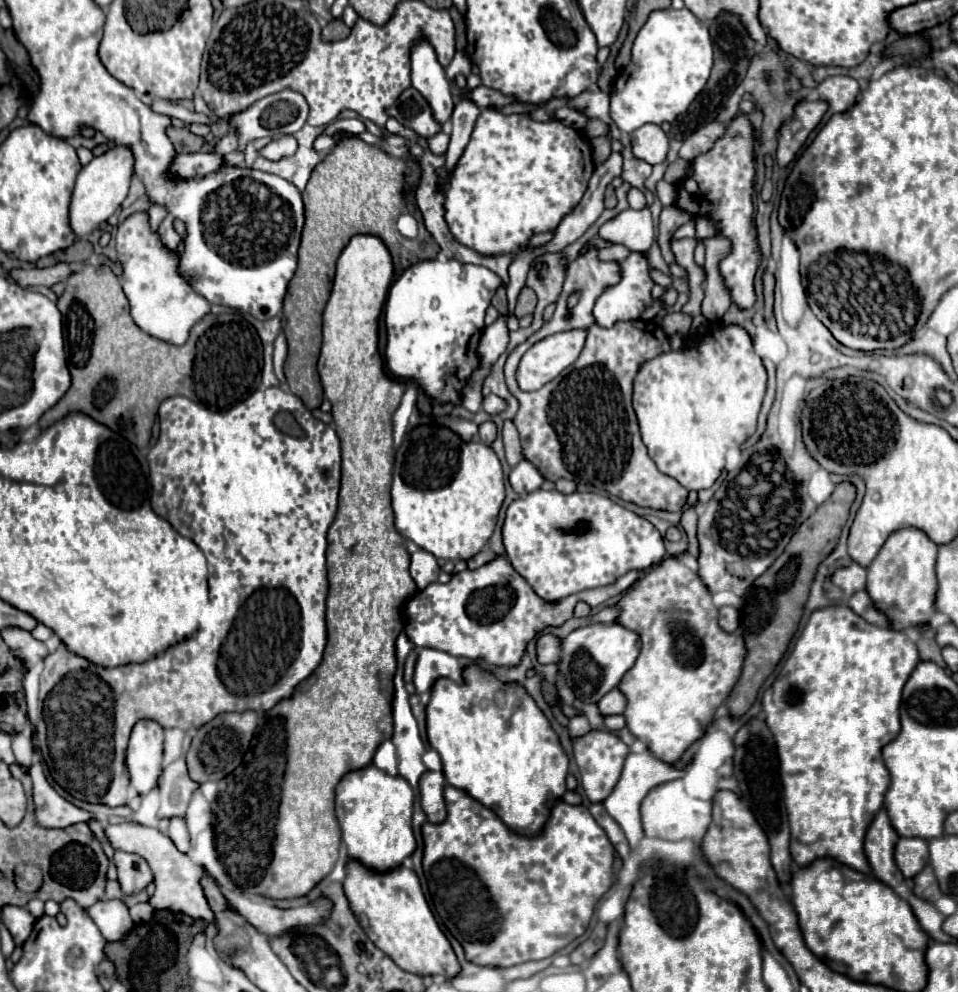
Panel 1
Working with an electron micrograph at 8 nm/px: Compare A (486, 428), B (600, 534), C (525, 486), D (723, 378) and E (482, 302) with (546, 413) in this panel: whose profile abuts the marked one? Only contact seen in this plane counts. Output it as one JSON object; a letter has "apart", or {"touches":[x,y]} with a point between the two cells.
{"A":"apart","B":{"touches":[606,494]},"C":{"touches":[535,466]},"D":{"touches":[639,426]},"E":"apart"}

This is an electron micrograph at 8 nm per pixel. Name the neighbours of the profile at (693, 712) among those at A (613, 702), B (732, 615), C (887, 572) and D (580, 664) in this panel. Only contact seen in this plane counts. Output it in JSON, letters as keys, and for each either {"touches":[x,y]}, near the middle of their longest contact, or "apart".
{"A":{"touches":[625,697]},"B":{"touches":[720,625]},"C":"apart","D":{"touches":[639,650]}}

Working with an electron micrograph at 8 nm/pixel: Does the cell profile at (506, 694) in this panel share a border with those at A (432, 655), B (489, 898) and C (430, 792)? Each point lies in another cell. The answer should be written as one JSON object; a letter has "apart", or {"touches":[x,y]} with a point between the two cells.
{"A":{"touches":[448,678]},"B":{"touches":[498,815]},"C":{"touches":[444,776]}}

